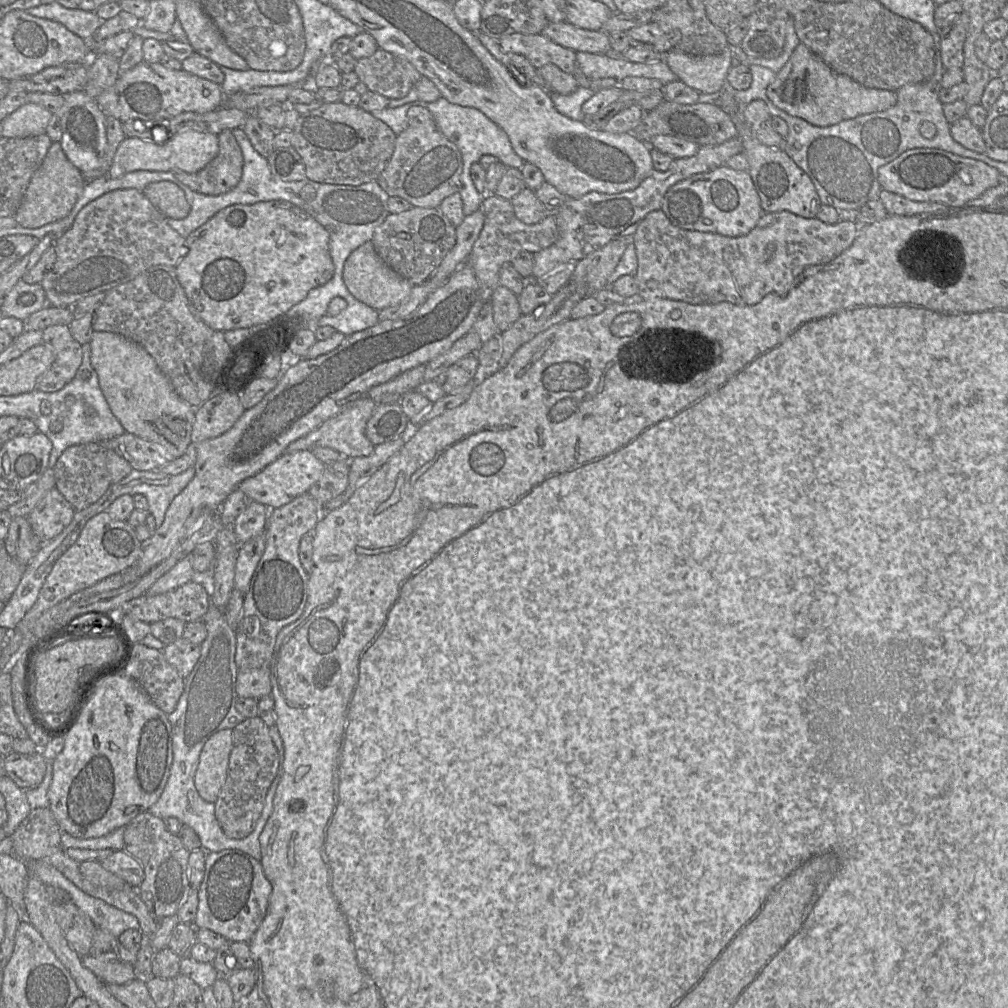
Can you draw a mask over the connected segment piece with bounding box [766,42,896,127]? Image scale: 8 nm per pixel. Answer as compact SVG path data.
M802 42L777 73L775 81L767 87L766 94L779 109L819 127L832 126L860 115L885 111L896 103L896 92L868 88L849 76L834 72Z

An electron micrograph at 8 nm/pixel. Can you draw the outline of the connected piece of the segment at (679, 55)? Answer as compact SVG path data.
M731 47L705 56L671 50L666 54L665 62L680 81L699 93L717 93L727 83L726 77L732 67Z

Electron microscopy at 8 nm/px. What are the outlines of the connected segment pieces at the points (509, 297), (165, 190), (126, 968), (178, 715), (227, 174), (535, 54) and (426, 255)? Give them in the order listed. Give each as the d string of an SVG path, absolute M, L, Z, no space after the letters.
M498 285L494 290L490 302L497 329L496 334L506 331L521 316L517 296L502 285Z
M154 182L149 184L143 192L167 218L184 219L191 211L191 206L184 191L173 182Z
M88 954L82 956L82 964L106 985L124 984L135 978L134 965L121 959L108 960Z
M211 599L202 621L207 629L207 636L200 645L200 657L191 673L184 679L184 690L175 710L168 715L172 727L173 748L173 762L169 778L161 796L147 811L155 817L161 819L175 817L182 824L189 825L198 835L204 851L240 850L260 860L259 836L273 811L274 796L283 774L281 763L266 793L263 809L255 828L243 839L233 839L225 835L215 817L215 803L205 801L194 784L200 752L205 742L214 733L222 729L232 730L246 719L235 707L238 699L236 693L238 667L235 663L236 633L227 622L225 609L216 607L211 603Z
M233 131L218 134L219 152L216 158L202 170L186 173L175 170L178 181L195 192L217 196L229 192L240 182L243 175L244 157Z
M515 33L502 38L498 43L503 52L524 56L536 69L554 64L572 75L577 71L576 51L555 43L543 33Z
M414 207L398 214L390 213L376 229L372 243L380 258L396 273L412 285L419 285L428 280L439 267L448 252L456 243L456 227L439 208Z

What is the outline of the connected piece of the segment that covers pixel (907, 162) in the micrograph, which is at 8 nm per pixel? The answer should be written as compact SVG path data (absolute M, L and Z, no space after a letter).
M914 148L903 152L878 170L882 190L919 202L961 206L1000 183L999 171L988 164L934 148Z

